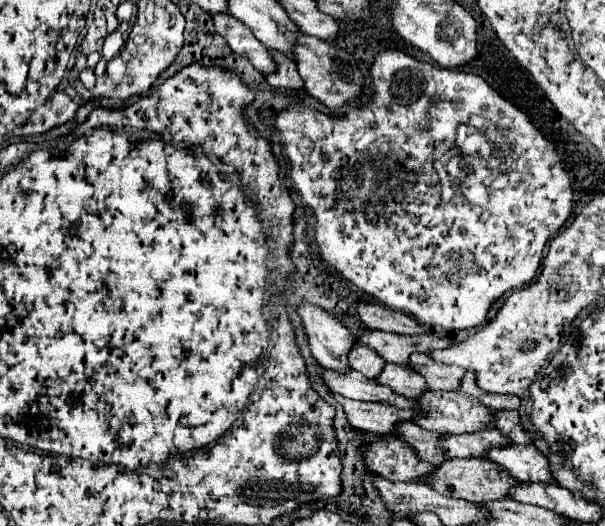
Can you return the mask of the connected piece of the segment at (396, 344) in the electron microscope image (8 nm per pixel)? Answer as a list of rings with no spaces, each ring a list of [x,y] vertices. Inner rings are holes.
[[[366,330],[356,344],[374,348],[386,362],[408,366],[412,352],[426,354],[438,348],[450,348],[452,340],[448,336],[436,336],[432,332],[420,334],[420,336],[396,336],[380,330]]]

